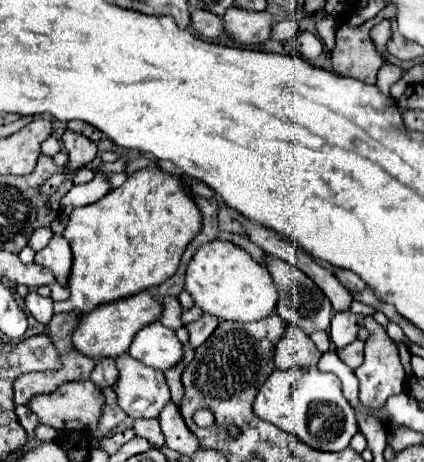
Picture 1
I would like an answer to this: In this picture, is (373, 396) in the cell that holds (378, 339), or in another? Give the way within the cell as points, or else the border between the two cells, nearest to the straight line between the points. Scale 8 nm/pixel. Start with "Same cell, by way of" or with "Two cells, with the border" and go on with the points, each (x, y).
Same cell, by way of (375, 364), (372, 382)

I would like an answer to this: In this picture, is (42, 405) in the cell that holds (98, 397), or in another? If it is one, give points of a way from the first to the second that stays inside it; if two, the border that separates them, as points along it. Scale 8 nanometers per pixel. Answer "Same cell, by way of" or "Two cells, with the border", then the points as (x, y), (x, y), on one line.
Same cell, by way of (70, 402)

